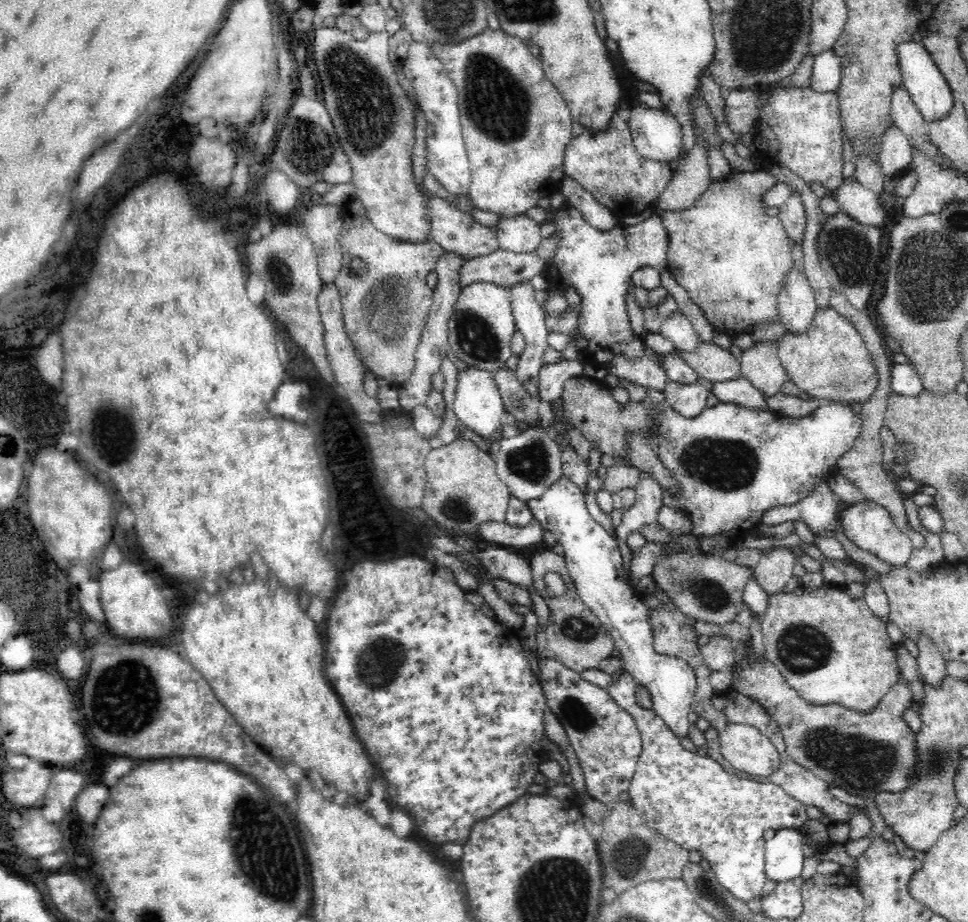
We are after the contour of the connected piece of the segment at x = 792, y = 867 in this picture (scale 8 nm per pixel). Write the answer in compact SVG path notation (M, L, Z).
M782 828L766 842L766 878L776 884L800 880L804 860L804 840L798 830Z

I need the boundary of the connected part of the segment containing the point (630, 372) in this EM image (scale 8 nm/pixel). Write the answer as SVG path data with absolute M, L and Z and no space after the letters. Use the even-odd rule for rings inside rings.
M612 356L614 362L606 364L608 372L616 378L624 378L630 384L652 388L656 392L666 390L666 372L654 360L642 356L640 360L630 360L630 356Z

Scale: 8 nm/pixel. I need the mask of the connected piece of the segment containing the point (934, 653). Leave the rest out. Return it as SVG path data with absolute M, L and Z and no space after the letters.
M920 638L918 642L918 664L920 664L920 672L924 676L924 682L940 688L942 680L948 676L946 674L946 658L938 652L938 648L934 648L934 644L930 644L928 638Z

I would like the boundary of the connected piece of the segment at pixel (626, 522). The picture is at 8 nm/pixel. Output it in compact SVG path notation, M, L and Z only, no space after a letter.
M640 470L640 482L634 486L634 490L636 490L636 502L630 510L622 512L622 524L616 528L616 534L618 538L622 538L622 542L632 532L642 534L644 524L656 524L658 514L664 508L662 486L654 480L652 472Z

